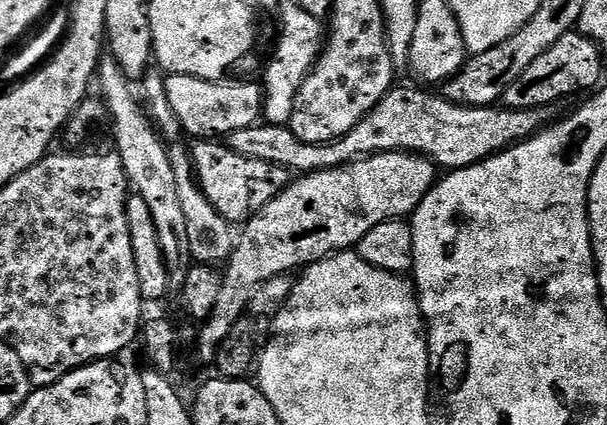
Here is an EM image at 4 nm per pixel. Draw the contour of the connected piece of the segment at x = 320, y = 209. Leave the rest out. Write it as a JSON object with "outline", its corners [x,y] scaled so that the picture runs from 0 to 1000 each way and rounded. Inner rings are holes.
{"outline":[[[657,355],[654,360],[611,360],[605,367],[590,372],[588,379],[577,379],[572,388],[560,393],[547,393],[545,398],[524,398],[517,407],[506,407],[502,412],[491,412],[479,424],[478,438],[468,449],[461,449],[461,459],[455,459],[455,468],[448,468],[448,478],[442,478],[442,487],[435,487],[420,501],[410,520],[397,532],[395,555],[390,560],[386,579],[386,595],[379,602],[376,621],[371,626],[372,645],[367,640],[362,652],[362,668],[359,673],[359,692],[356,694],[356,713],[343,729],[339,758],[333,765],[333,776],[326,784],[326,840],[333,849],[351,852],[359,838],[359,819],[369,798],[376,798],[376,779],[382,779],[382,769],[389,769],[394,751],[407,744],[409,720],[412,715],[412,699],[425,673],[433,671],[442,656],[450,652],[461,652],[466,647],[483,645],[483,633],[496,635],[499,628],[517,621],[519,614],[532,614],[540,602],[545,602],[558,591],[577,591],[588,579],[593,562],[600,562],[600,553],[606,553],[606,544],[613,544],[613,534],[619,534],[634,520],[646,520],[651,515],[669,515],[680,504],[685,487],[692,487],[692,478],[699,468],[699,459],[705,459],[705,449],[715,435],[717,426],[723,424],[725,407],[713,379],[705,369],[695,367],[692,360],[671,360]]]}

